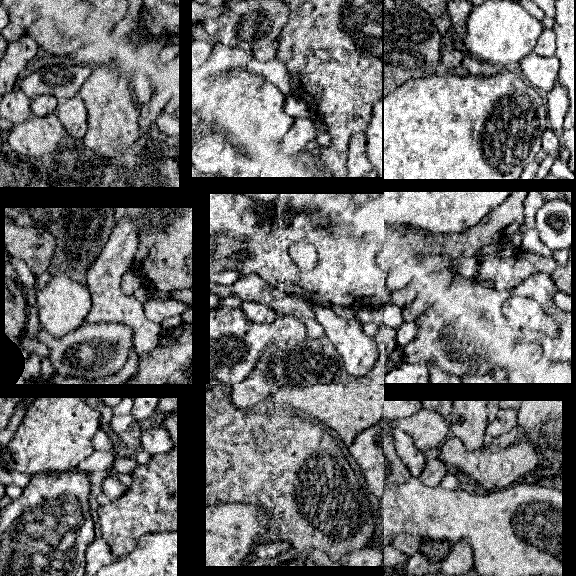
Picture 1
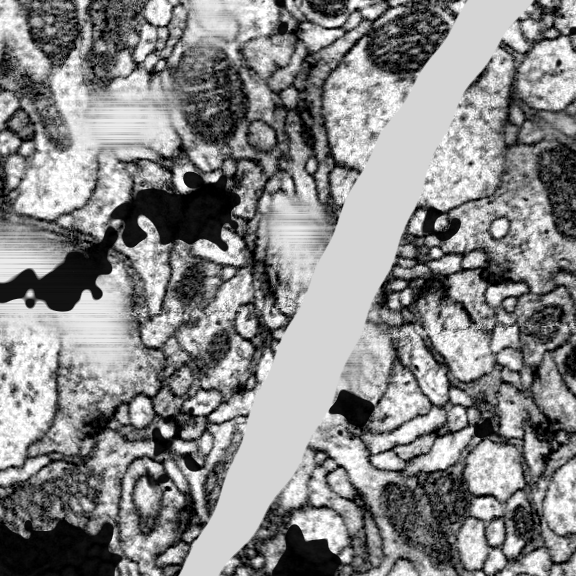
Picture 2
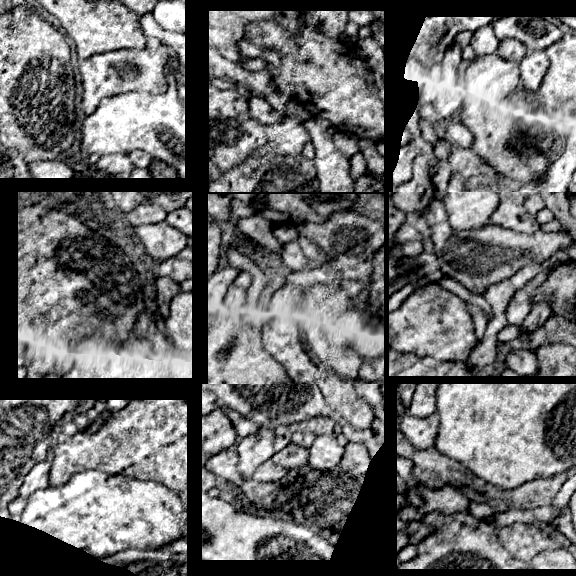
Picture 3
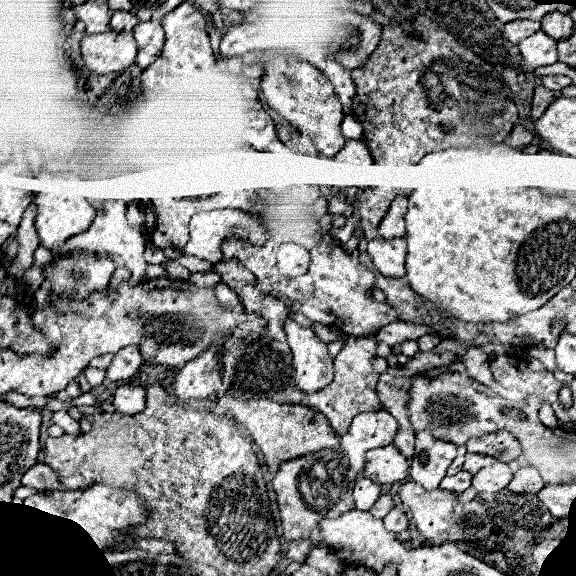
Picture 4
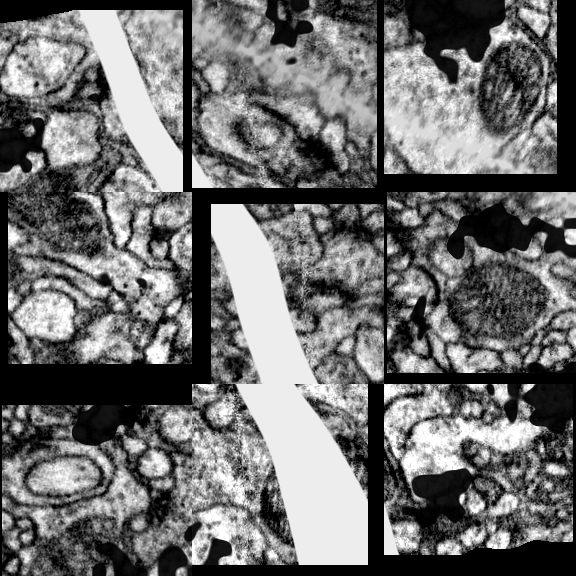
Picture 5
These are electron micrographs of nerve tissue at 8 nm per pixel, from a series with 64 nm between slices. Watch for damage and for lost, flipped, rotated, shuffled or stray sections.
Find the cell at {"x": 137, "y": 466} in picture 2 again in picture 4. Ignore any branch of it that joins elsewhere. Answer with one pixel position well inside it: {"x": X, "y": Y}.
{"x": 175, "y": 323}

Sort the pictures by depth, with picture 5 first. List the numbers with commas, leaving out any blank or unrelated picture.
5, 2, 3, 1, 4

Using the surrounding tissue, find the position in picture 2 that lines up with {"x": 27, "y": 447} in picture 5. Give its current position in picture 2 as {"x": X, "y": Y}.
{"x": 181, "y": 534}

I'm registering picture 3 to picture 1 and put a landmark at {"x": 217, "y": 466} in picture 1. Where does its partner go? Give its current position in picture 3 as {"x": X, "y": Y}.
{"x": 145, "y": 448}

